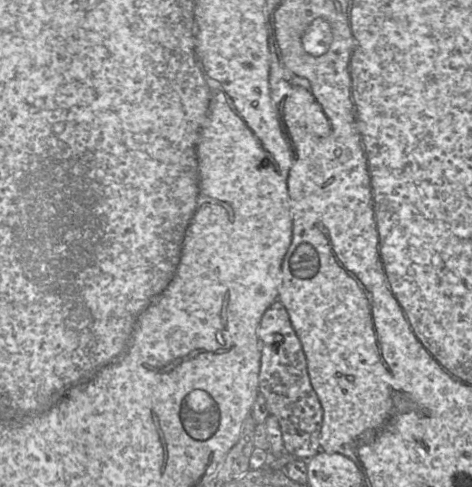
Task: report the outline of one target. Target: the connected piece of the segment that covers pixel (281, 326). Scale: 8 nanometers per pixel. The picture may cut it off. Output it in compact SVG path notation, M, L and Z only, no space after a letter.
M275 301L264 312L258 327L258 338L261 343L259 393L265 397L270 414L280 425L286 452L308 460L321 451L319 438L323 409L310 382L301 342L281 302Z

